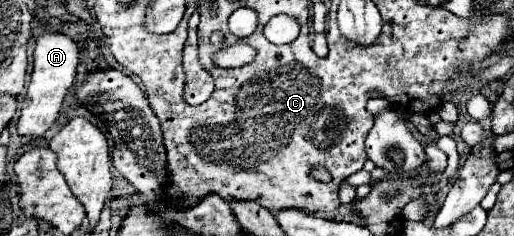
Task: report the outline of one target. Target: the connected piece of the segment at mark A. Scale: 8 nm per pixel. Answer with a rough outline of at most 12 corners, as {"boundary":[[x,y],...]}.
{"boundary":[[37,38],[17,134],[41,138],[75,80],[79,48]]}

